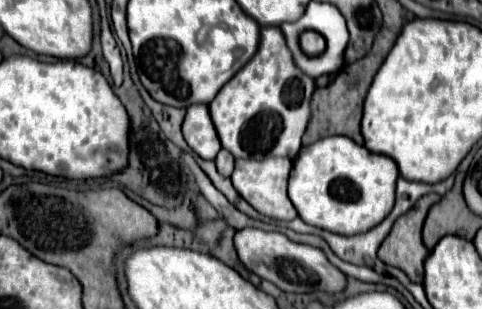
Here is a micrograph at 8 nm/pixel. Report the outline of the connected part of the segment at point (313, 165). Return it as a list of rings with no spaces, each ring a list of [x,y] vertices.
[[[328,136],[300,150],[290,172],[288,196],[306,224],[354,236],[378,226],[390,214],[396,178],[398,166],[392,158],[374,154],[346,136]]]

